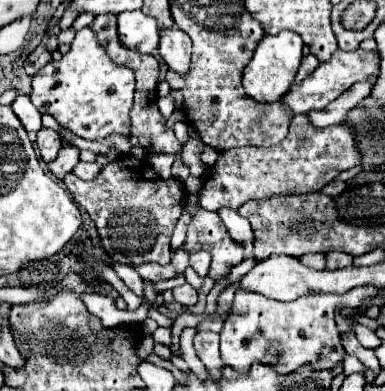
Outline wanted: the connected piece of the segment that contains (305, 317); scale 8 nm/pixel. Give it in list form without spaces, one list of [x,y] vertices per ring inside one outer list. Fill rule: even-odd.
[[[237,289],[231,315],[227,317],[221,329],[221,359],[225,365],[233,367],[239,373],[247,373],[253,363],[285,365],[285,373],[293,373],[305,363],[309,363],[315,371],[335,369],[345,357],[345,349],[341,345],[341,337],[335,325],[335,311],[339,307],[355,307],[355,289],[345,295],[331,295],[331,293],[329,295],[307,295],[307,297],[295,299],[293,303],[281,303],[281,301],[267,299],[253,291]]]

